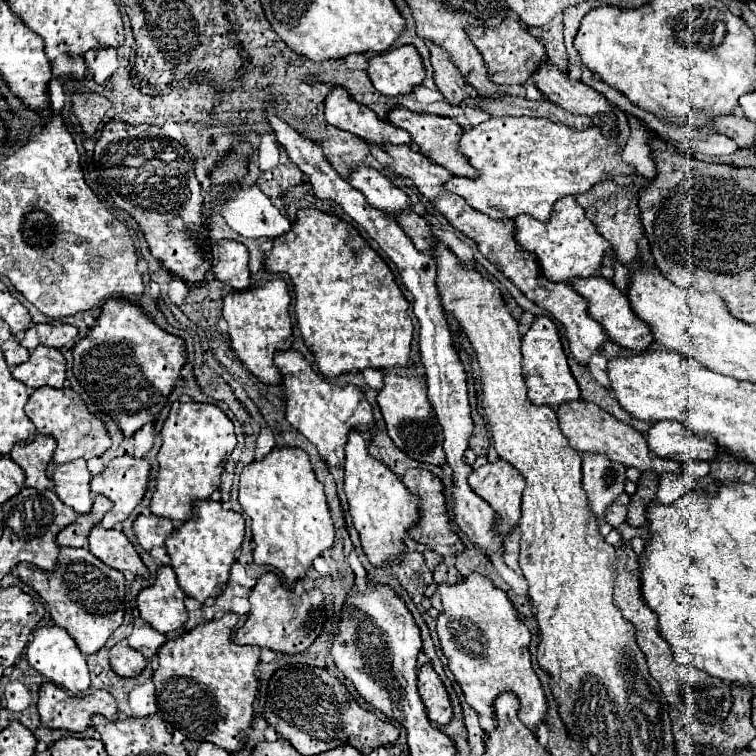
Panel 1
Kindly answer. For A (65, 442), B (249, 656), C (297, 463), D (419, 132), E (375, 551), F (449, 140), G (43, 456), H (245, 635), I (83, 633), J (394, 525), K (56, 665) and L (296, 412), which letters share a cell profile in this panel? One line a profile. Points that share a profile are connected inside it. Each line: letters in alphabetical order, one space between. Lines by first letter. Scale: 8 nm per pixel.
A
B
C
D F
E J
G
H
I
K
L

